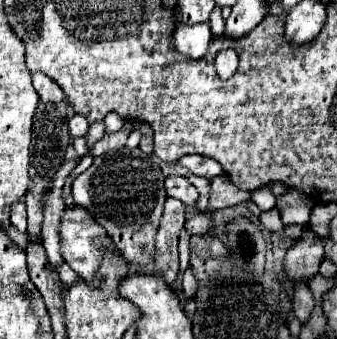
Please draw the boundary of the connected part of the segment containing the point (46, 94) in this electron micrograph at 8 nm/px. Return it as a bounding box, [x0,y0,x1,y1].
[32,73,64,103]

